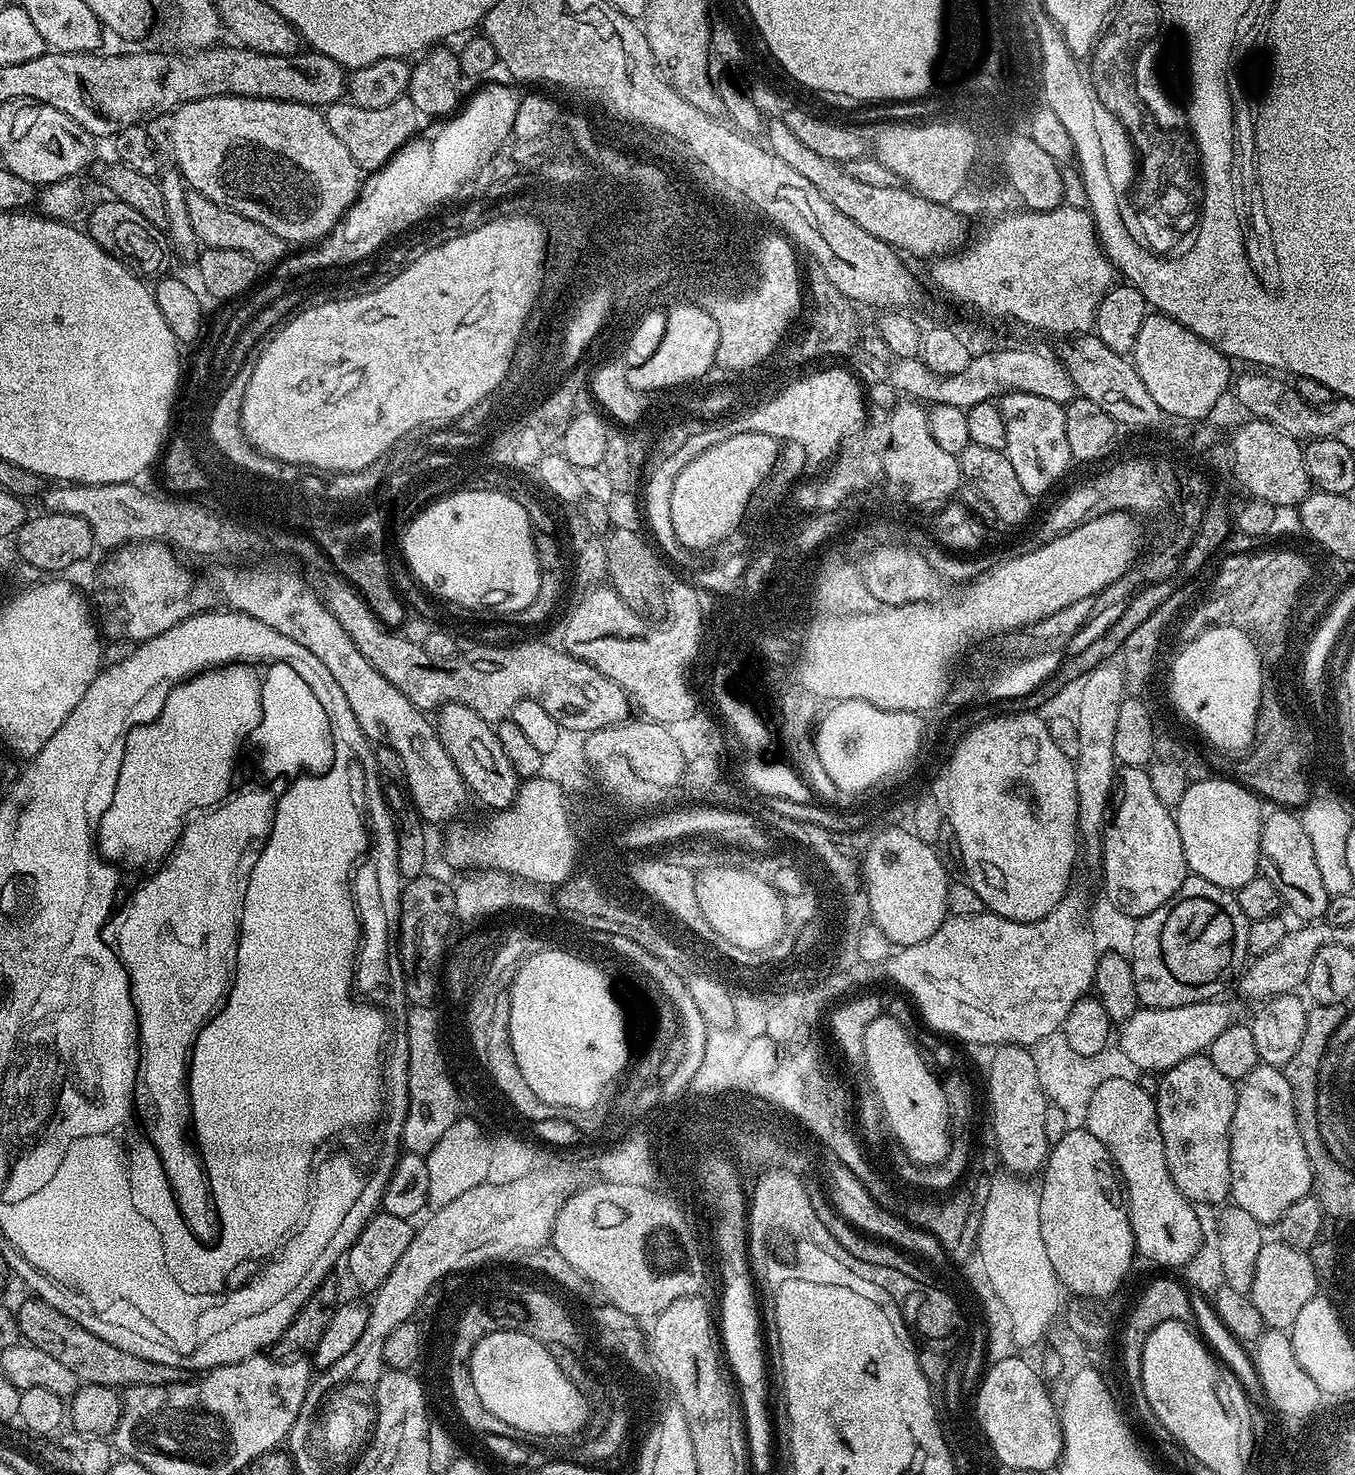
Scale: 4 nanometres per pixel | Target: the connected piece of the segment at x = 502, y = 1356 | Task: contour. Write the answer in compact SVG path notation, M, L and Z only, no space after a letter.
M526 1332L490 1333L474 1346L470 1374L485 1409L522 1431L525 1437L571 1437L589 1423L590 1404L579 1387L558 1368L548 1349Z

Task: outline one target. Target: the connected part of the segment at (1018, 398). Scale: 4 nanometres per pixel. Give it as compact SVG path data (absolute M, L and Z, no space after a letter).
M1006 392L998 400L1000 413L1002 414L1002 422L1006 422L1006 446L1003 452L1010 458L1010 466L1014 466L1014 474L1018 474L1018 482L1022 482L1022 490L1026 490L1026 494L1033 498L1039 498L1043 492L1048 492L1064 475L1068 472L1068 467L1074 464L1072 455L1070 454L1070 442L1066 442L1066 414L1064 413L1065 405L1058 402L1050 402L1050 398L1038 398L1038 394L1026 394L1025 392Z

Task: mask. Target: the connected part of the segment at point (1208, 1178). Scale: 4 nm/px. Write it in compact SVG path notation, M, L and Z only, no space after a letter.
M1204 1054L1178 1062L1178 1066L1163 1072L1159 1080L1160 1085L1154 1088L1154 1099L1156 1117L1162 1134L1162 1146L1166 1150L1169 1179L1174 1181L1179 1195L1193 1205L1198 1203L1223 1205L1232 1195L1228 1131L1230 1122L1234 1118L1237 1085L1230 1078L1222 1075L1214 1066L1214 1062L1210 1062Z

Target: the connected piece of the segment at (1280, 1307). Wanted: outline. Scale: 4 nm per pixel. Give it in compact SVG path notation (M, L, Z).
M1269 1239L1258 1250L1258 1262L1254 1265L1254 1282L1247 1295L1251 1297L1255 1309L1262 1316L1268 1328L1291 1329L1294 1318L1302 1311L1302 1306L1318 1294L1318 1281L1314 1262L1310 1262L1307 1251L1285 1244L1282 1239Z

